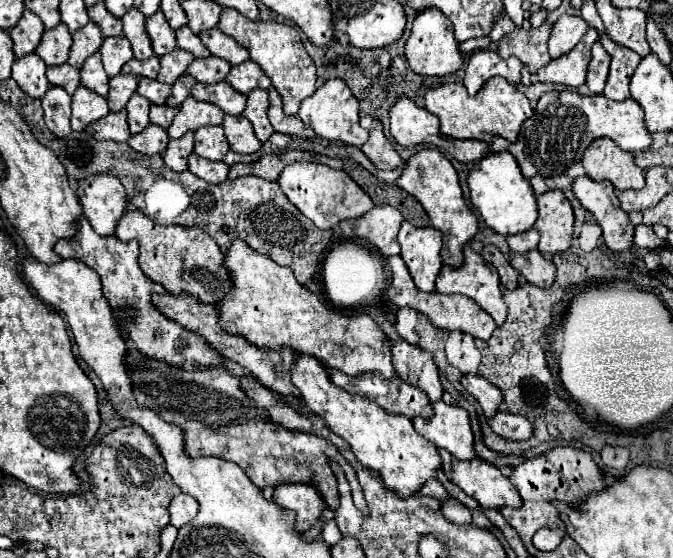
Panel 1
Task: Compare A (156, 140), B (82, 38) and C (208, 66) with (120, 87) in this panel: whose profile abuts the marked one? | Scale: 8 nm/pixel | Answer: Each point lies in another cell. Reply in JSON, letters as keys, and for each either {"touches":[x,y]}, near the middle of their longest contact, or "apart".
{"A":"apart","B":"apart","C":"apart"}

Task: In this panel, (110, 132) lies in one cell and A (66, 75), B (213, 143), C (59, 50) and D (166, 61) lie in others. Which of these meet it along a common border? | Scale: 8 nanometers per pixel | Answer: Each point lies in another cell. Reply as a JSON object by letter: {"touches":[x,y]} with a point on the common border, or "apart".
{"A":"apart","B":"apart","C":"apart","D":"apart"}

